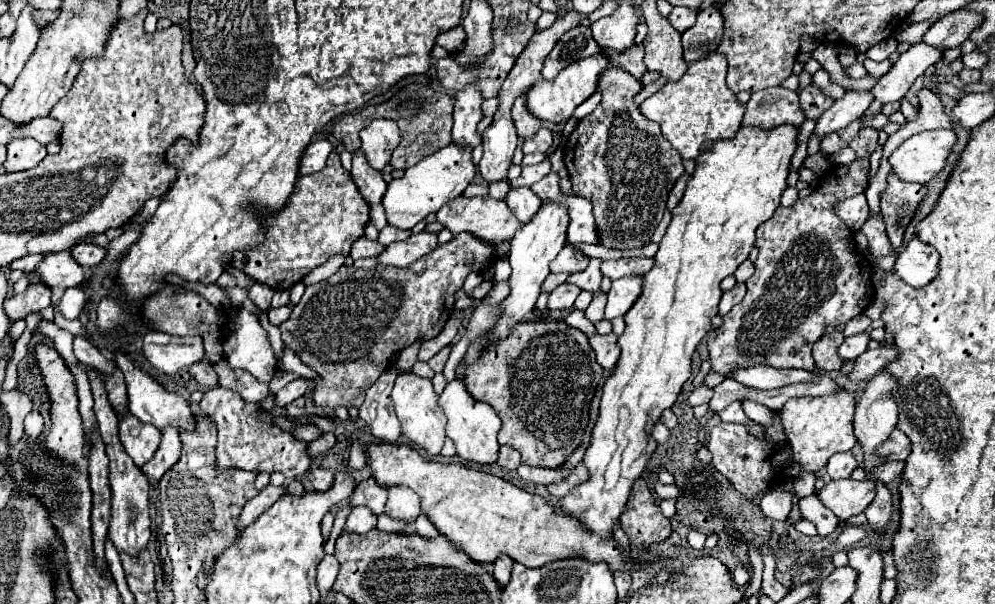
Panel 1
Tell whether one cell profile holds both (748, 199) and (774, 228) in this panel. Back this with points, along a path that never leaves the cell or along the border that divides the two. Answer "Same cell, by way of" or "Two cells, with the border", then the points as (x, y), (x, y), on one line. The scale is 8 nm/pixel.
Two cells, with the border (755, 246), (756, 230), (765, 221), (768, 221), (773, 216), (773, 213), (775, 213), (775, 211), (777, 210), (777, 207), (780, 206)

